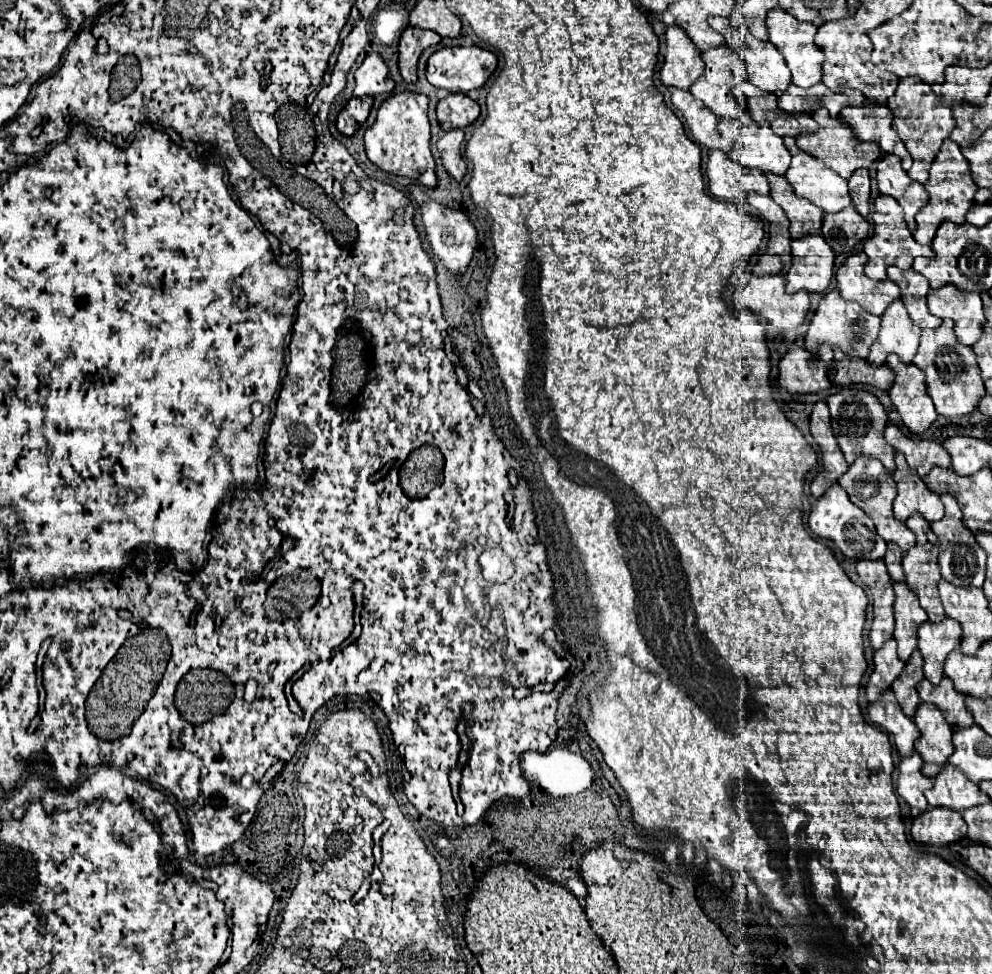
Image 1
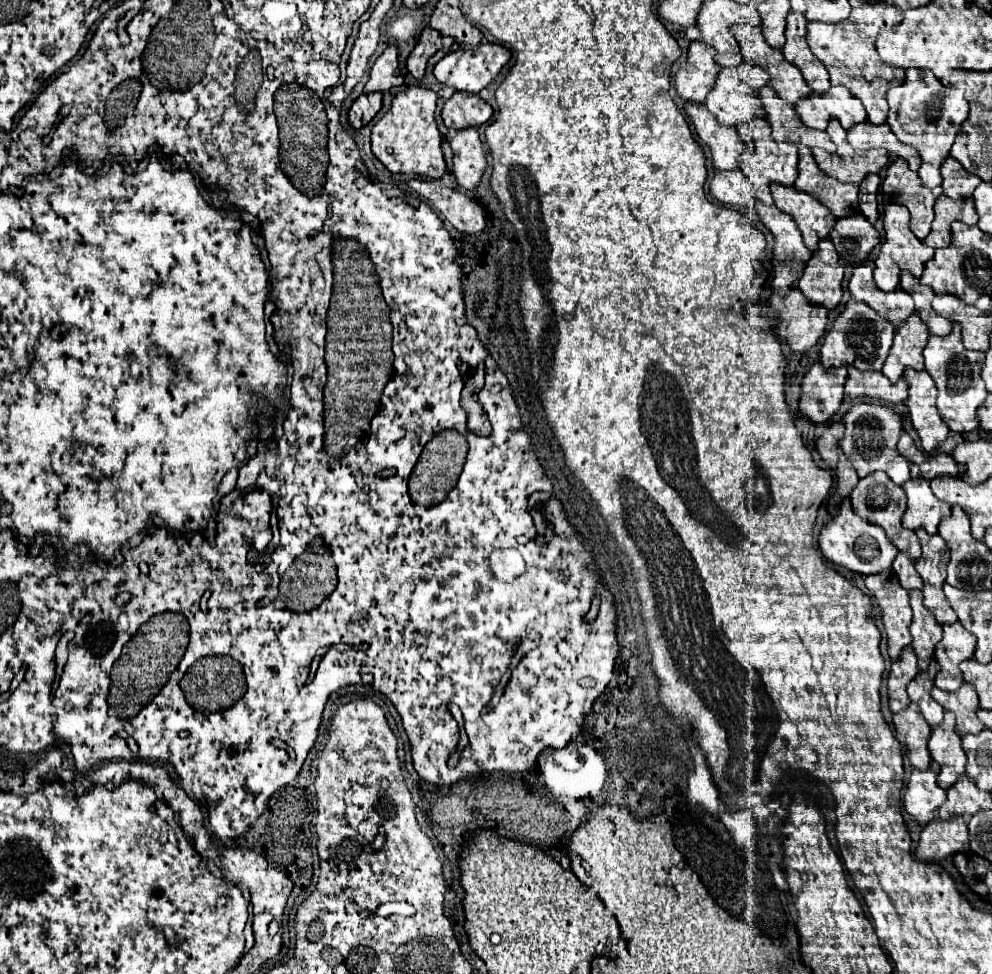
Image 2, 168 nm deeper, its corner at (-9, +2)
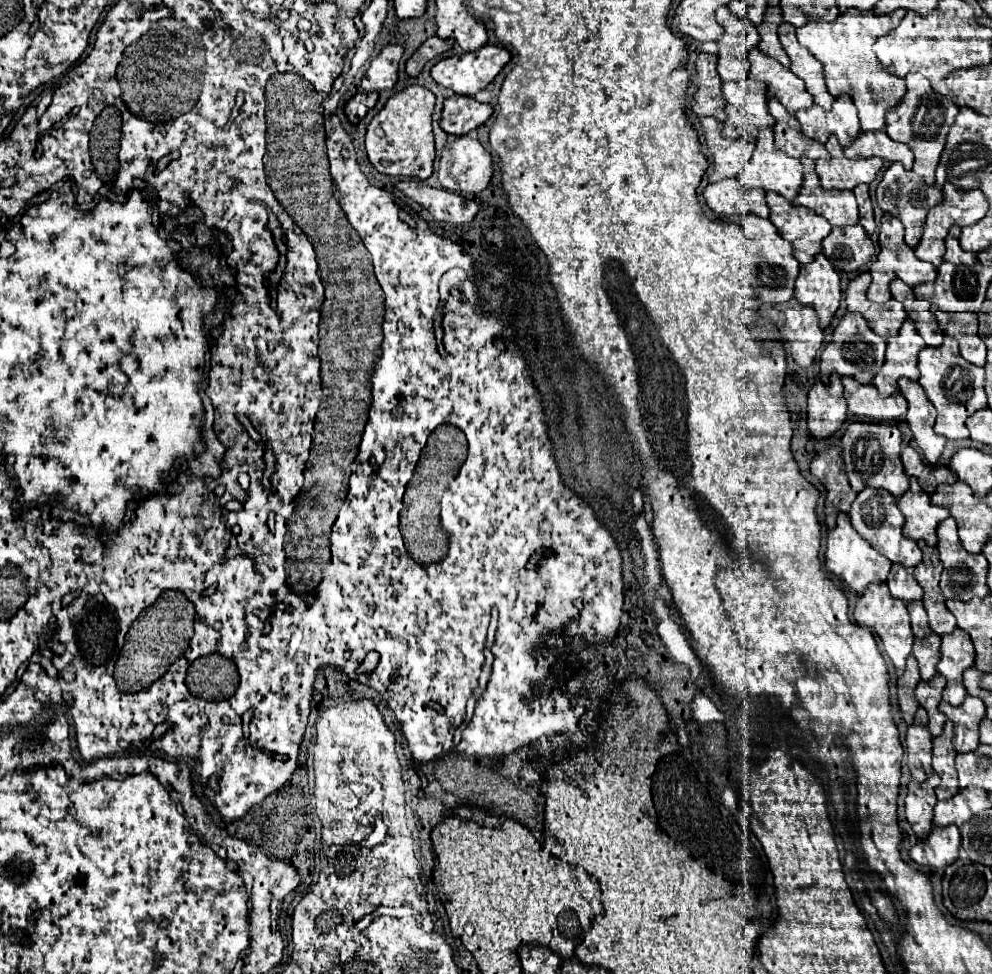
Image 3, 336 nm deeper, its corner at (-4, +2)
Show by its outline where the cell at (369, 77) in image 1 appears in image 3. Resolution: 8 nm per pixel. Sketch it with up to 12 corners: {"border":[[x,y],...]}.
{"border":[[389,44],[361,80],[365,92],[391,90],[403,48]]}

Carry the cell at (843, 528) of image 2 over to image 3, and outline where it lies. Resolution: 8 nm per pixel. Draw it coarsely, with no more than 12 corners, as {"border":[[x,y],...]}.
{"border":[[839,512],[825,566],[857,594],[891,562]]}

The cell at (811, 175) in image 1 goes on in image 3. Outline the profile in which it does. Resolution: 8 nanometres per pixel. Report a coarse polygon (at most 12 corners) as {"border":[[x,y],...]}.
{"border":[[813,170],[793,202],[831,226],[859,222],[855,194],[823,190]]}

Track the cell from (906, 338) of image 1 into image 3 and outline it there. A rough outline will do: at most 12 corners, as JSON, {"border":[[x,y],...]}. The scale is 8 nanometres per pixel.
{"border":[[905,320],[887,340],[887,354],[873,384],[883,396],[897,392],[901,376],[917,380],[923,338]]}

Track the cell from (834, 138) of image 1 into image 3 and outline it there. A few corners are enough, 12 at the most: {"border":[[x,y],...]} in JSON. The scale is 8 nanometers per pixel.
{"border":[[877,156],[865,160],[815,160],[825,190],[853,190],[873,182],[883,166]]}

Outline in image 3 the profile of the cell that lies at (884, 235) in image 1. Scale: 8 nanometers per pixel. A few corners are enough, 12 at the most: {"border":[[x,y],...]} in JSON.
{"border":[[885,214],[879,254],[869,264],[867,298],[887,302],[895,278],[931,282],[937,268],[903,240],[901,220]]}

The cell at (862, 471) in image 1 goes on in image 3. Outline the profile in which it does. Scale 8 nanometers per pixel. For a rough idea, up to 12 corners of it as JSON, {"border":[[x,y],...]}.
{"border":[[865,488],[851,504],[853,528],[891,562],[921,562],[901,534],[897,498]]}

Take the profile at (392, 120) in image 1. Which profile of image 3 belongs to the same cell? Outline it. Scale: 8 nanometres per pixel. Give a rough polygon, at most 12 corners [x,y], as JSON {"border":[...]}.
{"border":[[407,86],[365,134],[381,174],[433,172],[435,96]]}

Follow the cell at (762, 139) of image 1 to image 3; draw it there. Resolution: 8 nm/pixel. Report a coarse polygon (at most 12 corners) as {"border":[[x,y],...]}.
{"border":[[759,140],[741,170],[743,186],[793,200],[801,162]]}

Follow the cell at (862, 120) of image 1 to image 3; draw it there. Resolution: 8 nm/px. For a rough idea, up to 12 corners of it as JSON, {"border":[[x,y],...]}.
{"border":[[885,130],[859,132],[843,148],[847,158],[879,156],[913,168],[907,144]]}

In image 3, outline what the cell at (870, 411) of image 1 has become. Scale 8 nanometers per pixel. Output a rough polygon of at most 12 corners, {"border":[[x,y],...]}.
{"border":[[849,422],[841,438],[855,492],[901,496],[901,432],[891,424]]}

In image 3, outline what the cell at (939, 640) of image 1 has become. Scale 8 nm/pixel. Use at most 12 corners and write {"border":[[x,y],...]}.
{"border":[[961,628],[941,636],[937,672],[945,676],[943,700],[959,706],[967,696],[963,670],[975,650]]}

